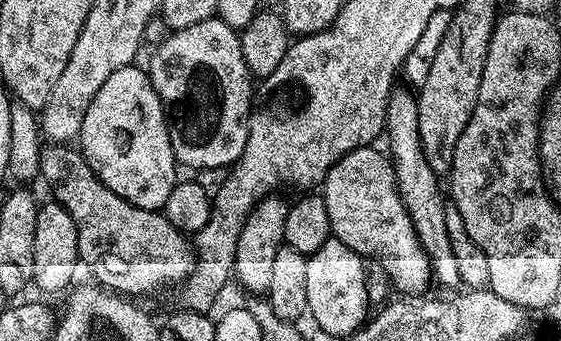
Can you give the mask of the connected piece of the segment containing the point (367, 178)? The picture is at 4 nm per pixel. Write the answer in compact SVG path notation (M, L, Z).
M365 146L349 152L343 159L337 161L325 173L321 184L321 196L327 204L327 215L331 222L331 235L347 244L362 258L377 257L383 261L383 271L388 280L407 297L419 297L432 282L432 269L429 257L423 252L414 233L414 224L403 207L401 196L396 189L392 160L374 146Z

